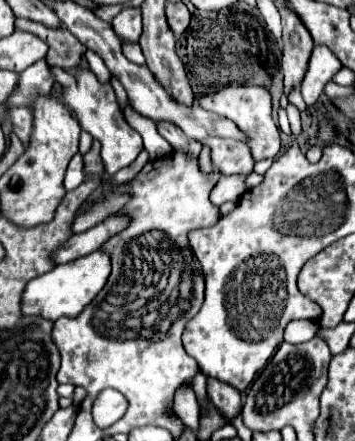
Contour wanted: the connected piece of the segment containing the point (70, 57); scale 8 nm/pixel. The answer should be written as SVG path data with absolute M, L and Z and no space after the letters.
M17 19L17 29L31 31L49 45L47 59L53 67L61 67L65 71L73 71L73 69L81 67L87 47L83 43L79 43L79 39L73 33L69 33L67 29L49 31L47 27L41 27L41 23L33 23L27 19Z

